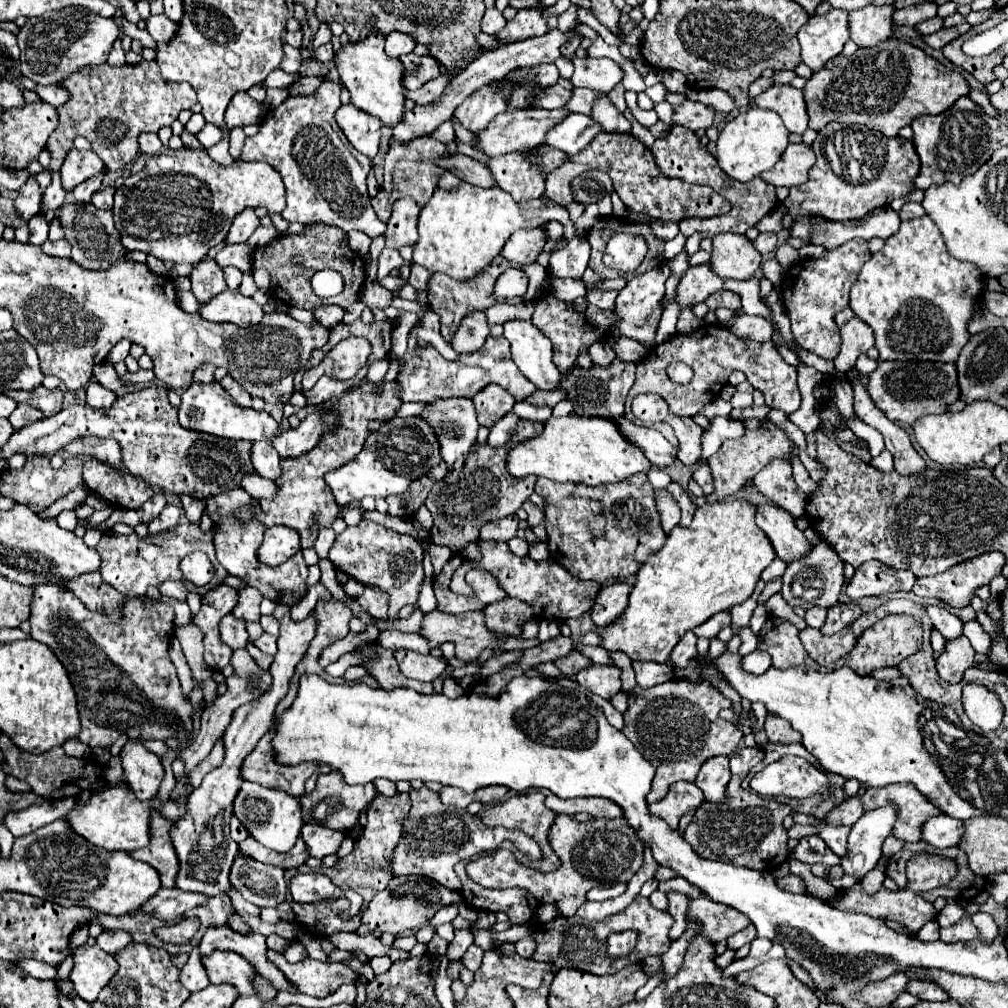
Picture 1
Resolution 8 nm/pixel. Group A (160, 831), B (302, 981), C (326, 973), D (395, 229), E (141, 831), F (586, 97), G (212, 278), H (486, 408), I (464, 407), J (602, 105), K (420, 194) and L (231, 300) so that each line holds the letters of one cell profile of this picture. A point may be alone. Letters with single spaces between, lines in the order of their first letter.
A
B C
D
E
F
G
H
I
J
K
L

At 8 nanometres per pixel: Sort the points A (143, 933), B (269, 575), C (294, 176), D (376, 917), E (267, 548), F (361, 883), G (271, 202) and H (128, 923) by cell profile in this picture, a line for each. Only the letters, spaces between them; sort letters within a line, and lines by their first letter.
A H
B
C
D
E
F
G

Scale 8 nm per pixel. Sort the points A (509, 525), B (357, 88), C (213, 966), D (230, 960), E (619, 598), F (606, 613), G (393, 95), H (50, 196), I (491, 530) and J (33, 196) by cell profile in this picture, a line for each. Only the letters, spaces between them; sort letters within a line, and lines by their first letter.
A I
B G
C D
E F
H
J

